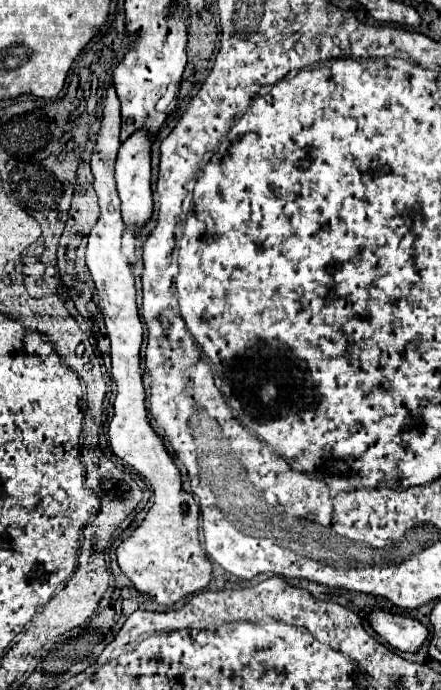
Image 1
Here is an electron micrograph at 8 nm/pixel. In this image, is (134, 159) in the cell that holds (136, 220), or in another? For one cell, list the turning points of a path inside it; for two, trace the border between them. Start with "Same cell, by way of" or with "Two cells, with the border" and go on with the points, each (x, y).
Same cell, by way of (141, 189)

